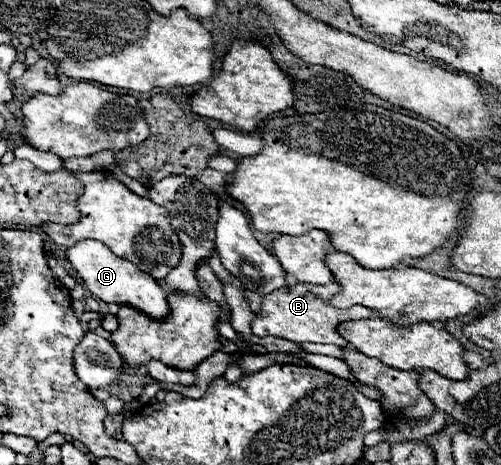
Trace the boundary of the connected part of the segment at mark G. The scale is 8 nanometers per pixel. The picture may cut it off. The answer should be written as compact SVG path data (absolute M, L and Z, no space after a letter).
M83 240L67 250L67 260L79 272L85 288L95 298L99 298L107 304L131 306L153 320L163 320L169 316L171 308L167 304L167 294L161 292L161 286L147 272L133 268L133 264L129 260L115 256L109 248L105 248L105 244L101 244L97 240Z

